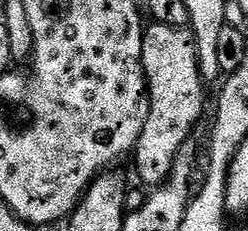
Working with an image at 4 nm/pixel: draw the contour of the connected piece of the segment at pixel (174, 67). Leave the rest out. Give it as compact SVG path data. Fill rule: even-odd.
M151 22L143 31L141 60L147 77L147 96L151 103L149 120L145 120L145 128L141 128L133 159L135 158L135 170L139 173L140 180L147 188L158 188L171 177L176 169L175 161L178 160L187 137L203 118L208 87L201 76L197 44L190 29Z

